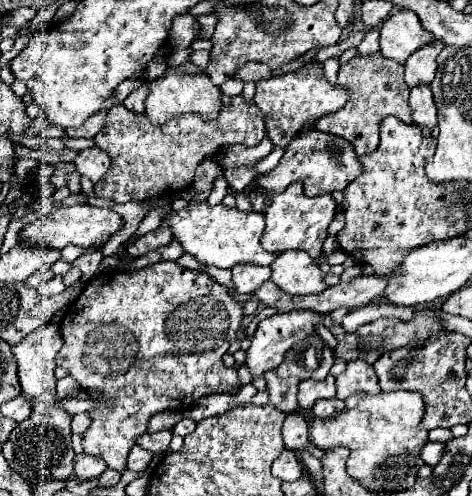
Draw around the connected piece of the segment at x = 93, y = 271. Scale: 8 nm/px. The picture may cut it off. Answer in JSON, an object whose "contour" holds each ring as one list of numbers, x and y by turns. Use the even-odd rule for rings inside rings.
{"contour":[[94,250,94,252,84,252,80,258,74,260,74,266,80,268,84,282,90,282,92,278,98,276,98,264,102,258,104,256,98,250]]}

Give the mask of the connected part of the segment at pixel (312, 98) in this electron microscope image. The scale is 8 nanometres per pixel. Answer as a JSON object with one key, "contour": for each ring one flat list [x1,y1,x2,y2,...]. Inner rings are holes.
{"contour":[[310,64,288,74,260,80,256,82,256,94,254,94,256,106,268,116,266,134,274,142,274,146,288,146,288,142,302,130,302,126,316,122,324,114,336,112,338,108,344,106,346,100,348,100,346,90,328,84,318,64]]}

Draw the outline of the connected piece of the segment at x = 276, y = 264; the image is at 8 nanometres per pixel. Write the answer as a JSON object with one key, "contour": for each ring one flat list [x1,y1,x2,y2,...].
{"contour":[[286,250,272,262,272,282,288,294,320,294,326,290,318,264,302,250]]}

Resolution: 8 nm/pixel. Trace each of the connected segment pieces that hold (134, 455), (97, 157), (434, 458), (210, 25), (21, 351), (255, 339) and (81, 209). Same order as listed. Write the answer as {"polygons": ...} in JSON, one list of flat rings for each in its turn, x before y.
{"polygons":[[[136,444,136,446,130,450,130,454,128,454,126,466,128,466,128,470,132,470,132,472,144,472,144,470,148,468,152,456,154,456,152,452,148,452,148,450,144,450,144,448,140,448,140,446]],[[94,146,90,150,78,152,74,164,76,164,76,170,82,176,90,178,92,184,96,184,106,174,106,170,110,168,110,158,108,158,108,154,104,150,100,150,98,146]],[[428,442,424,448,422,448,422,460,428,464,428,466,436,466,440,462,444,454,444,444,440,442]],[[213,14,202,15,196,18,201,27,200,37,210,39,214,33,217,18]],[[46,322,34,334,26,336,22,342,12,346,12,354,18,362,18,378,20,378,24,396,32,396,44,404,58,404,58,400,54,396,54,388,56,388,54,356,58,354,60,348,62,348,62,336,60,336,58,324,54,324,54,322]],[[292,310,292,312,278,312,270,318,264,318,254,336,252,336,252,344,250,348,246,350,248,358,246,358,246,366,250,368,252,376,258,376,258,374,264,374,266,370,272,370,272,368,278,368,278,364,282,362,284,354,298,342,306,340,308,336,312,336,316,332,316,326,318,324,324,324,324,318,326,314,318,314,314,310]],[[76,204,76,206,60,208,58,212,54,212,50,216,42,216,40,220,24,226,24,230,20,230,20,236,30,242,40,242,42,246,56,248,56,250,60,250,68,244,88,248,88,246,102,246,104,242,110,240,112,234,116,234,122,228,124,228,124,220,114,210,96,208,90,204]]]}

